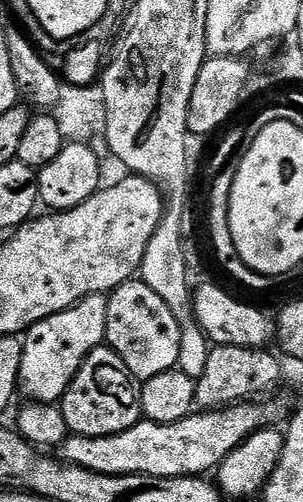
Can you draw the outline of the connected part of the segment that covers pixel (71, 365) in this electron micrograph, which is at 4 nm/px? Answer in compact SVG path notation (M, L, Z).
M103 294L88 295L75 303L66 311L46 317L28 328L23 336L24 352L22 353L22 369L20 370L20 391L28 394L29 400L38 403L59 404L64 398L66 389L74 381L78 369L86 361L86 357L94 348L101 346L106 339L106 309L108 300Z

